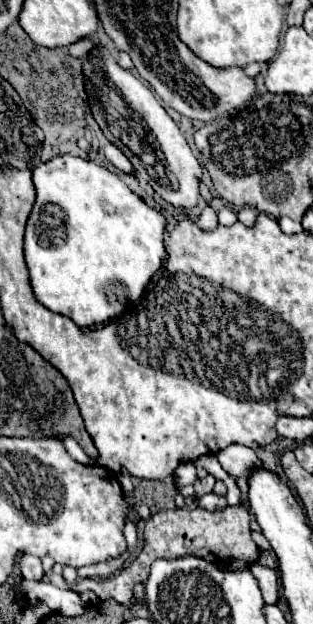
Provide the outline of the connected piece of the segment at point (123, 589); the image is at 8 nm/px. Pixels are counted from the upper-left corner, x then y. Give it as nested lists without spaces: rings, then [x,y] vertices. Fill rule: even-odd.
[[[228,505],[220,511],[206,511],[202,507],[182,507],[172,511],[158,511],[146,519],[144,525],[144,547],[142,553],[120,573],[106,577],[106,579],[82,579],[78,585],[74,585],[74,591],[94,591],[98,599],[114,599],[122,605],[130,605],[132,601],[132,587],[136,583],[144,583],[150,575],[150,565],[156,559],[180,559],[180,557],[200,557],[208,563],[214,563],[222,571],[240,571],[248,569],[252,563],[258,561],[260,549],[250,537],[250,513],[248,509],[240,505]]]

